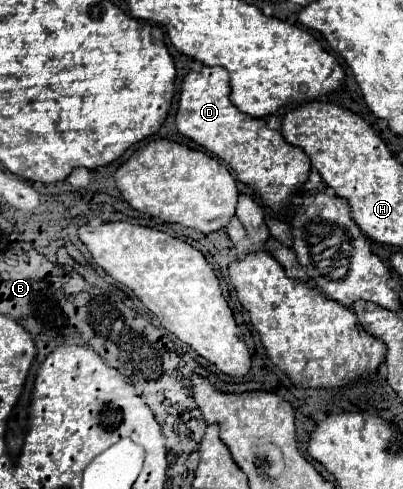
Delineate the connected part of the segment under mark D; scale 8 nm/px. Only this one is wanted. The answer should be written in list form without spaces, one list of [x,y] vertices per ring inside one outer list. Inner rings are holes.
[[[201,65],[199,71],[191,69],[185,75],[175,123],[181,135],[223,159],[239,175],[239,181],[255,189],[269,207],[281,209],[287,205],[289,195],[307,181],[311,163],[305,151],[287,143],[279,131],[271,131],[263,117],[249,117],[229,101],[229,73],[223,67]],[[247,119],[251,119],[251,125],[243,125]]]

